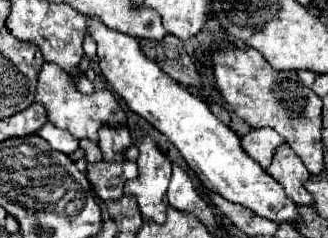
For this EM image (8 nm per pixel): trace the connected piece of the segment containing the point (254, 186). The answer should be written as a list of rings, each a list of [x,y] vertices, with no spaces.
[[[88,16],[86,32],[98,46],[98,64],[110,86],[124,98],[132,112],[140,114],[156,130],[168,136],[168,140],[184,156],[190,170],[194,170],[210,192],[216,192],[222,198],[242,204],[276,222],[298,220],[294,202],[290,202],[284,188],[242,150],[240,138],[210,112],[204,100],[190,94],[182,84],[162,72],[160,66],[142,52],[136,38],[110,30],[98,16]]]

